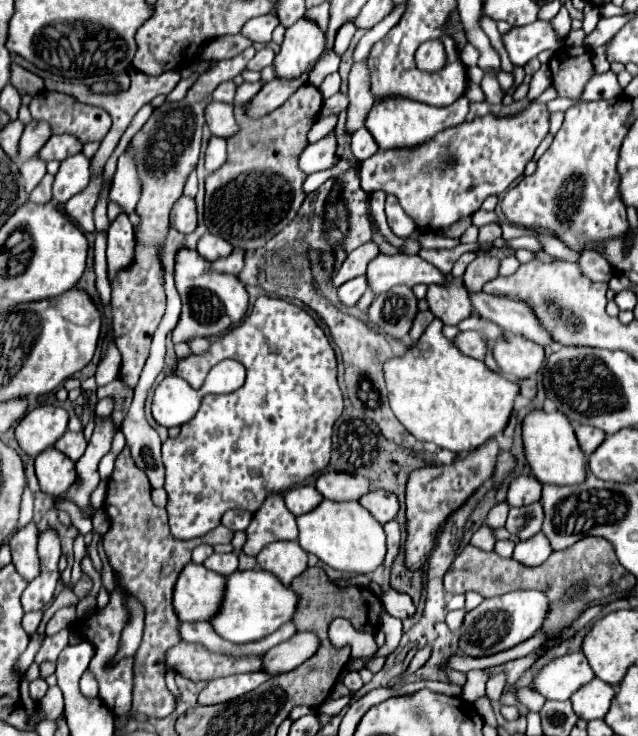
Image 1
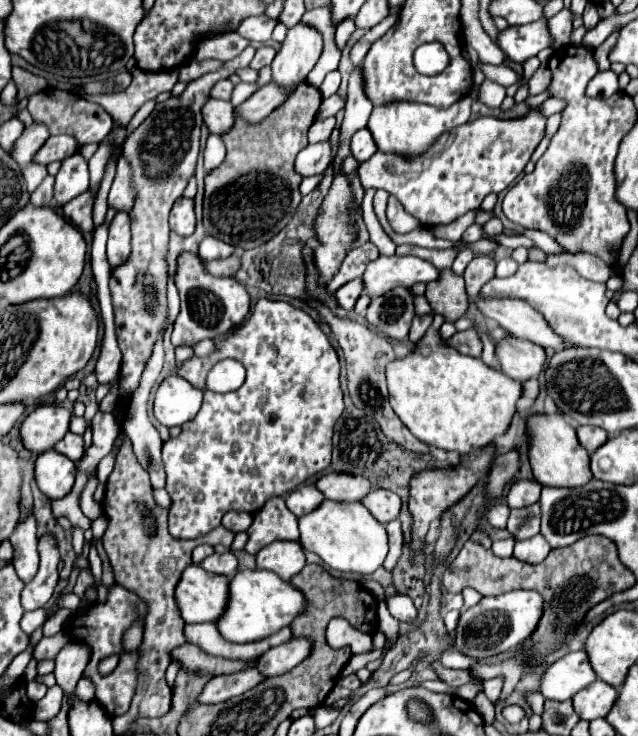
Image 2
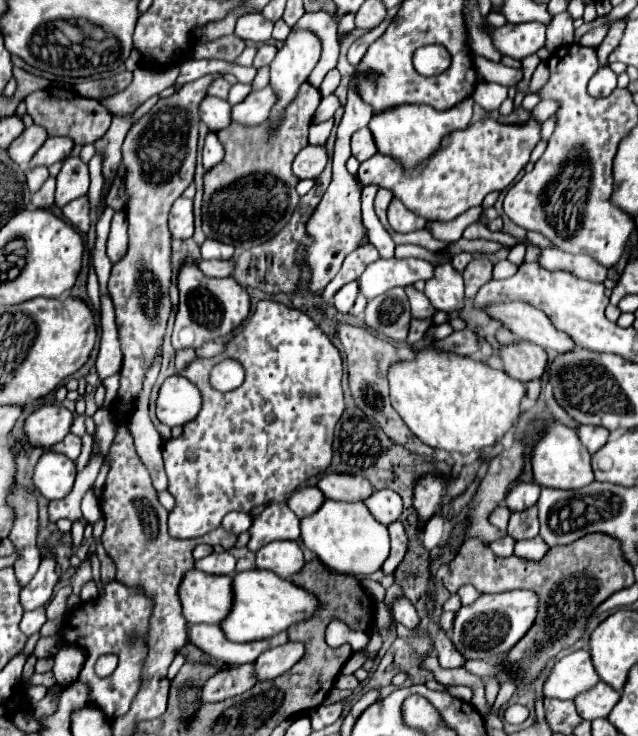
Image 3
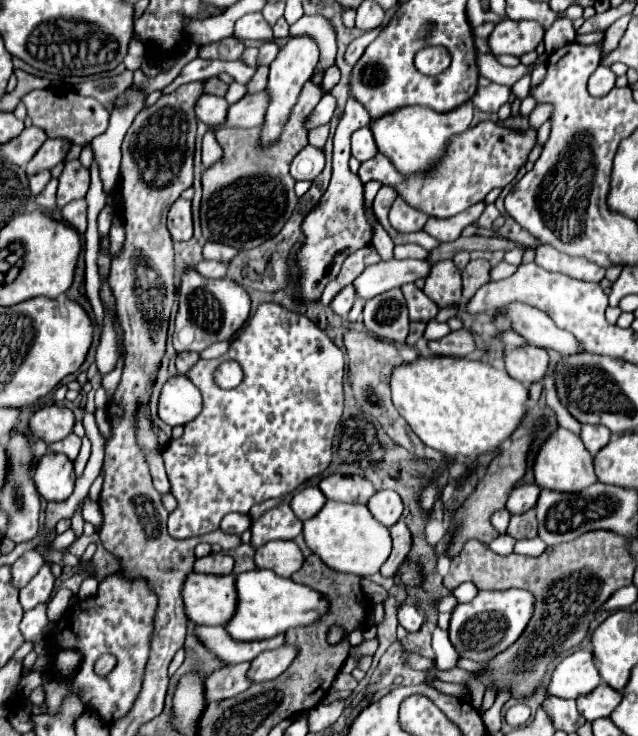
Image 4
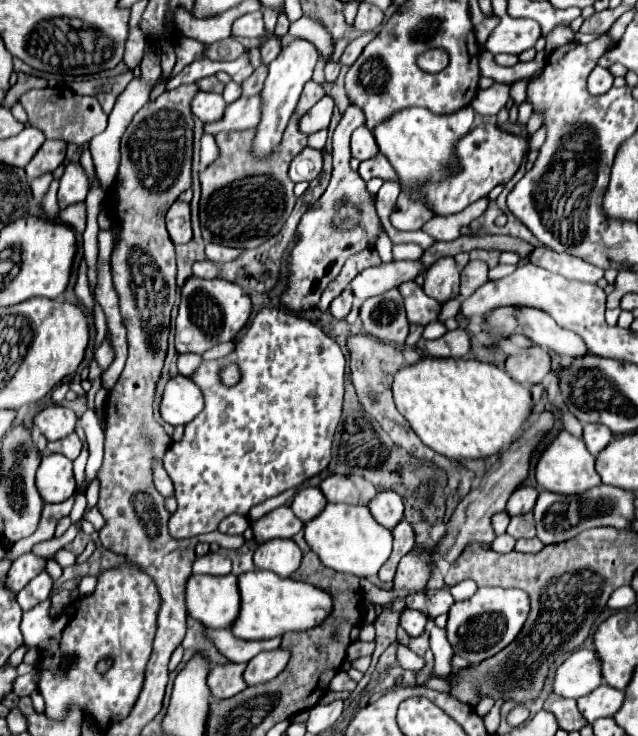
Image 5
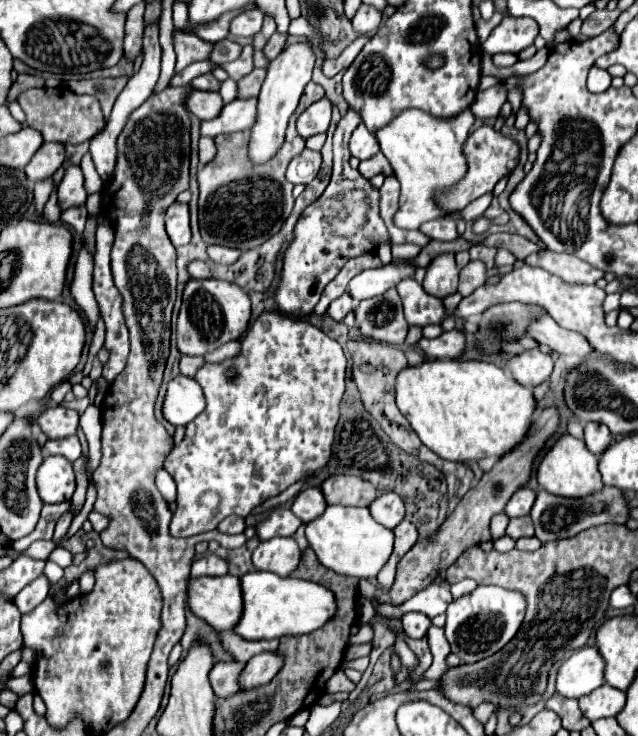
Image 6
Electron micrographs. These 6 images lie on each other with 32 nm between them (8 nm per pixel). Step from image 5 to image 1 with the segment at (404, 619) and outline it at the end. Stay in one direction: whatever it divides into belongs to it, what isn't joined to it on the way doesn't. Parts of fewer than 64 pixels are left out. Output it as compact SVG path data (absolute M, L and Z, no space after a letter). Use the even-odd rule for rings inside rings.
M390 586L390 588L384 588L384 590L380 592L380 600L382 600L386 612L388 612L390 616L400 618L400 620L404 620L404 618L408 618L408 616L412 616L412 614L416 612L412 598L410 598L408 594L404 594L404 592L394 590L392 586Z

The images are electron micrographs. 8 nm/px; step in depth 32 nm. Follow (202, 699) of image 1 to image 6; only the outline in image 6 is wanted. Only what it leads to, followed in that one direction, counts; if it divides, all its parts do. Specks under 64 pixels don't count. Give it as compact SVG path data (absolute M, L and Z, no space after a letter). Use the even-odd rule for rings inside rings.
M216 662L210 672L210 686L218 698L228 698L240 690L238 676L244 670L240 662Z

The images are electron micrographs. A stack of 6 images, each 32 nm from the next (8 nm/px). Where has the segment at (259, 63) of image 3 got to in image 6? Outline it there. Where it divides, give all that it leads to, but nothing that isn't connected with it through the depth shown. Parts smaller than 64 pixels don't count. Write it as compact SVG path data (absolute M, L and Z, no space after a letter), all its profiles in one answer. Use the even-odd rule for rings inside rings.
M272 34L270 36L270 40L266 42L266 46L264 46L264 56L266 56L266 60L274 60L282 50L284 50L284 42L286 42L286 36L288 34Z

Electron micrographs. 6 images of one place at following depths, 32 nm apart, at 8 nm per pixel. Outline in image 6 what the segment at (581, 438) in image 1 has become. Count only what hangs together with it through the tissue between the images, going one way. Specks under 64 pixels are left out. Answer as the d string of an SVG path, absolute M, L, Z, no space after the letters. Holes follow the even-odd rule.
M590 422L584 426L584 442L592 454L600 456L600 452L612 444L612 432L608 432L608 426L604 424Z

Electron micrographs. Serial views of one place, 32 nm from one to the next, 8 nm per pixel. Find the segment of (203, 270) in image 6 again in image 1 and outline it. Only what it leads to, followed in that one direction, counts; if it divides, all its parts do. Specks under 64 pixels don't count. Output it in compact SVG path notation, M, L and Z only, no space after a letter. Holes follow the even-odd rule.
M234 250L230 256L212 262L212 270L218 270L218 272L240 274L242 268L244 268L244 250Z

